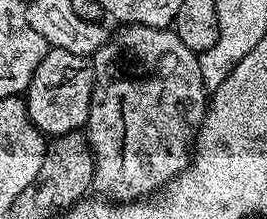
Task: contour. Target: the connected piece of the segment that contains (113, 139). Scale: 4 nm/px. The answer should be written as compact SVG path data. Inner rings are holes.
M122 25L119 30L119 47L126 49L132 60L143 65L142 73L125 73L125 63L114 61L118 57L118 49L113 43L103 45L93 54L94 90L90 114L84 126L86 140L94 153L93 192L111 203L149 198L165 189L179 173L186 170L208 104L208 90L200 71L198 54L180 43L173 28Z

